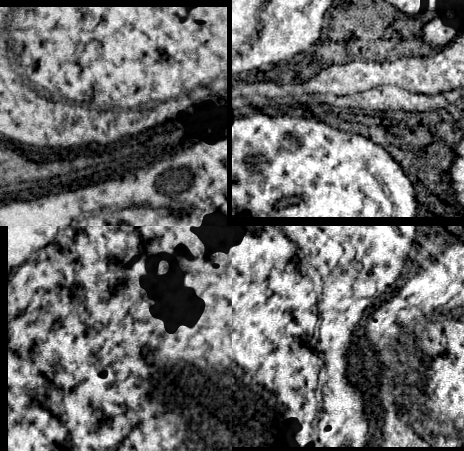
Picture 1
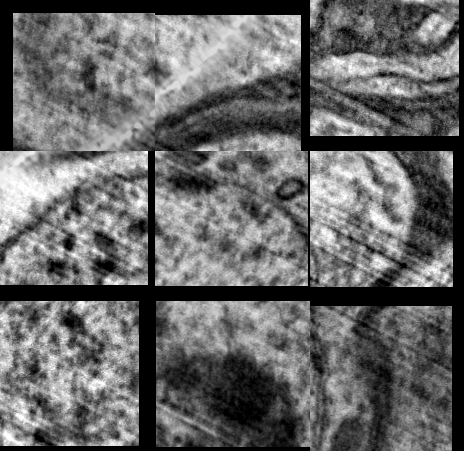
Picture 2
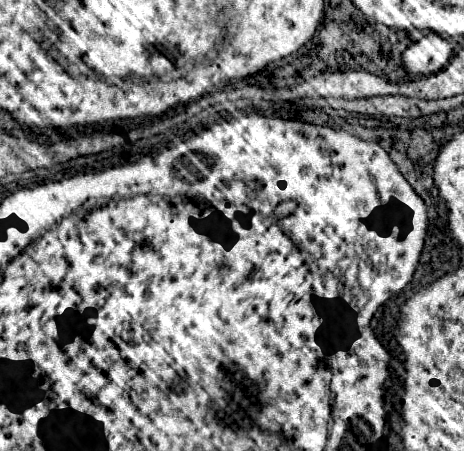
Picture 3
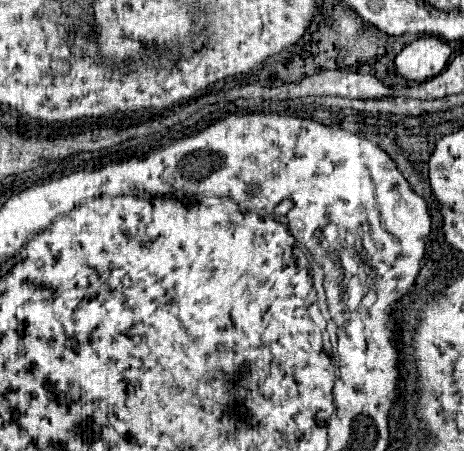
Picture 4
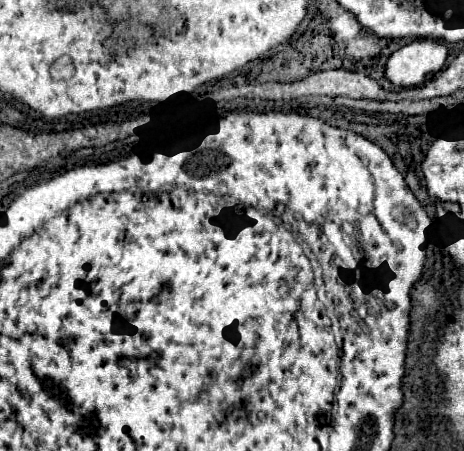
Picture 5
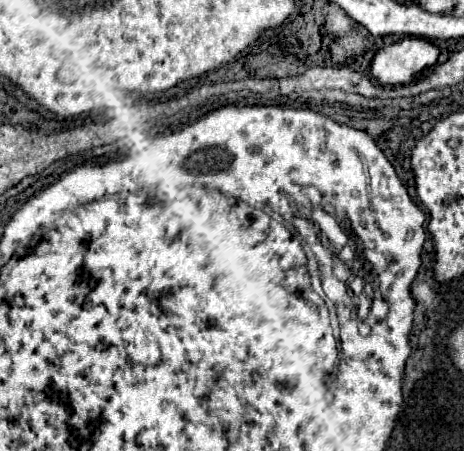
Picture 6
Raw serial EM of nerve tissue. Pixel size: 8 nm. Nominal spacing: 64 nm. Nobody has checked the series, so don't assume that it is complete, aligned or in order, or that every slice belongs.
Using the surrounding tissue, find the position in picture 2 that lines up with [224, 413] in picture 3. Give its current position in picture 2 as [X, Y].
[231, 403]

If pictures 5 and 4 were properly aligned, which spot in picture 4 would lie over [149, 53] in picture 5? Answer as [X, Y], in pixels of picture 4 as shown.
[149, 53]

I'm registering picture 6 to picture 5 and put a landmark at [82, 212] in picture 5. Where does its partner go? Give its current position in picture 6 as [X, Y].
[86, 217]

